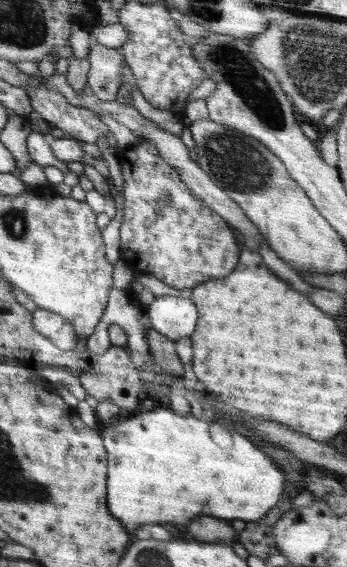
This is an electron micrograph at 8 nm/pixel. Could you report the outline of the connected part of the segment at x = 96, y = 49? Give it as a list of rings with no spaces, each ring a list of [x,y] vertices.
[[[93,43],[88,53],[89,71],[86,83],[93,95],[103,101],[116,99],[123,76],[124,55],[122,48],[110,48]]]

